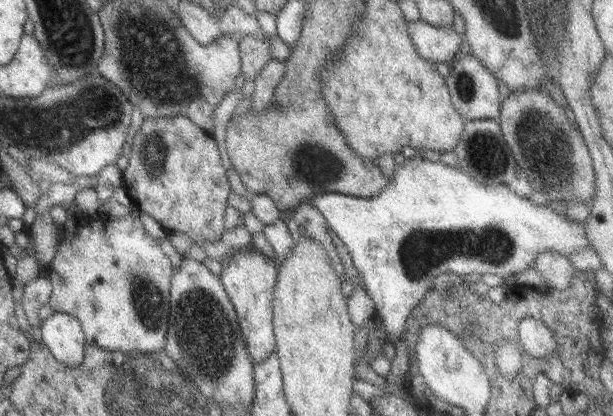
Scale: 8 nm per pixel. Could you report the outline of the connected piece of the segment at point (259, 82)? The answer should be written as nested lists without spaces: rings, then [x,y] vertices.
[[[269,59],[253,78],[253,92],[249,96],[251,110],[262,111],[271,100],[277,83],[286,72],[284,61]]]

